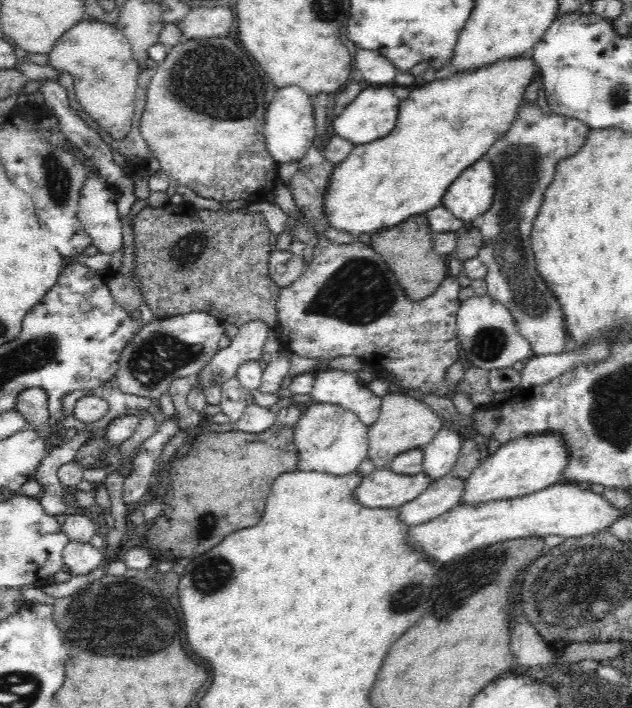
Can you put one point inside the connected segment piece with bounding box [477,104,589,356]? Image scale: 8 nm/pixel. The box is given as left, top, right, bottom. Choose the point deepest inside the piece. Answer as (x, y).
(524, 161)

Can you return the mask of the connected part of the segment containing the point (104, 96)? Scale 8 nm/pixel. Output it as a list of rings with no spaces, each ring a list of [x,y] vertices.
[[[82,20],[62,36],[48,56],[54,70],[72,77],[74,94],[82,110],[108,136],[122,140],[131,129],[140,71],[129,41],[116,24]]]

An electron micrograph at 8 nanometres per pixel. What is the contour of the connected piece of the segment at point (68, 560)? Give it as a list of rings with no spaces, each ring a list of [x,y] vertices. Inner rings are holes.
[[[68,541],[62,559],[64,559],[64,570],[71,578],[87,576],[100,568],[104,559],[104,550],[97,550],[90,543]]]

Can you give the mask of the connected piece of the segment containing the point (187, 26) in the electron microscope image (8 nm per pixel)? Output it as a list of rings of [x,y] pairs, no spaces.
[[[229,5],[194,7],[178,24],[184,35],[180,43],[204,37],[224,36],[234,24],[234,12]]]

